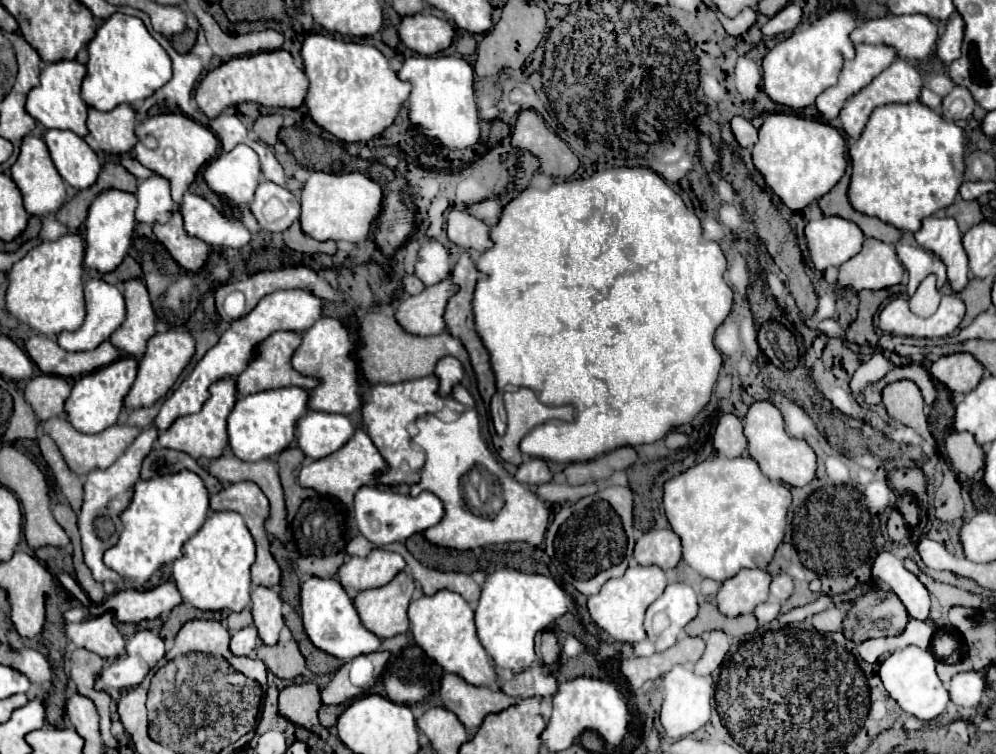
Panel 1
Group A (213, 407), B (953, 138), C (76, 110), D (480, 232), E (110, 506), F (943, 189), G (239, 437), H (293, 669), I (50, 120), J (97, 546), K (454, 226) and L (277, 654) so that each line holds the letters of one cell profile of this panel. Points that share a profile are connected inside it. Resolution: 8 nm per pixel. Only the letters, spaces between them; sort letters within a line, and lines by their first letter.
A
B F
C I
D K
E J
G
H L

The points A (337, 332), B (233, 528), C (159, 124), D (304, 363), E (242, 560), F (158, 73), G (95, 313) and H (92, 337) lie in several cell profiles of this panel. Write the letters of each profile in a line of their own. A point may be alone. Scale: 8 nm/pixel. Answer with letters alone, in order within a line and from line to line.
A D
B E
C
F
G H

